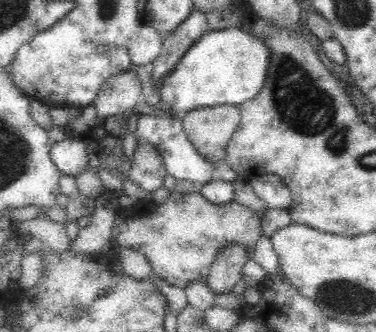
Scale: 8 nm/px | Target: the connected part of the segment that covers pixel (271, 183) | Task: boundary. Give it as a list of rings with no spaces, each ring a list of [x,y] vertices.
[[[273,173],[259,175],[251,177],[249,182],[268,208],[285,209],[292,204],[292,191],[278,175]]]

